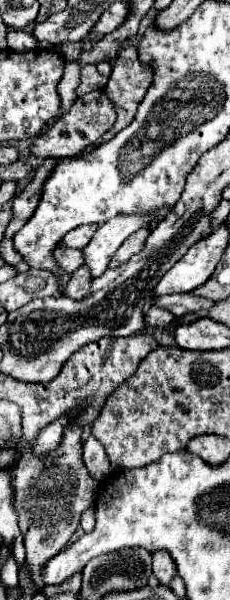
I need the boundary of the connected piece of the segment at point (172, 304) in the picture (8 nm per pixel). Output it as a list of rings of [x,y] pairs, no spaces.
[[[178,293],[178,295],[164,295],[164,297],[158,297],[154,299],[154,305],[174,313],[176,317],[182,317],[190,311],[200,311],[200,309],[210,309],[214,305],[214,301],[210,299],[202,299],[202,297],[196,297],[196,295],[190,295],[190,293]]]

